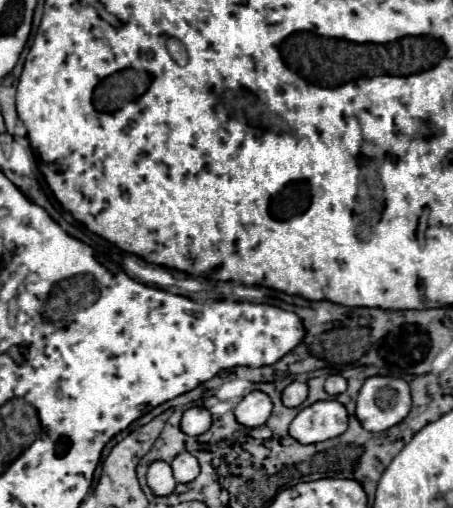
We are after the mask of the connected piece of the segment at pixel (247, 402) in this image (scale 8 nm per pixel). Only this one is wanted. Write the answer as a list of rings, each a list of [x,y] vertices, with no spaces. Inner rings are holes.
[[[250,392],[234,408],[236,420],[246,428],[262,426],[272,412],[272,402],[264,392]]]

